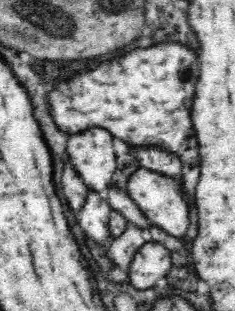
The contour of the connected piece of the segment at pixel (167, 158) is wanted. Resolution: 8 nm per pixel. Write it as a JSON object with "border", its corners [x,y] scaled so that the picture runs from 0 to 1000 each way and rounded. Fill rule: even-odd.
{"border":[[[655,469],[536,482],[557,489],[570,505],[587,505],[600,537],[643,543],[647,550],[698,559],[723,572],[740,572],[740,579],[766,592],[774,633],[791,643],[800,672],[817,656],[826,656],[800,627],[791,605],[783,605],[774,566],[787,534],[757,505],[757,495],[719,489],[715,482],[660,476]]]}

